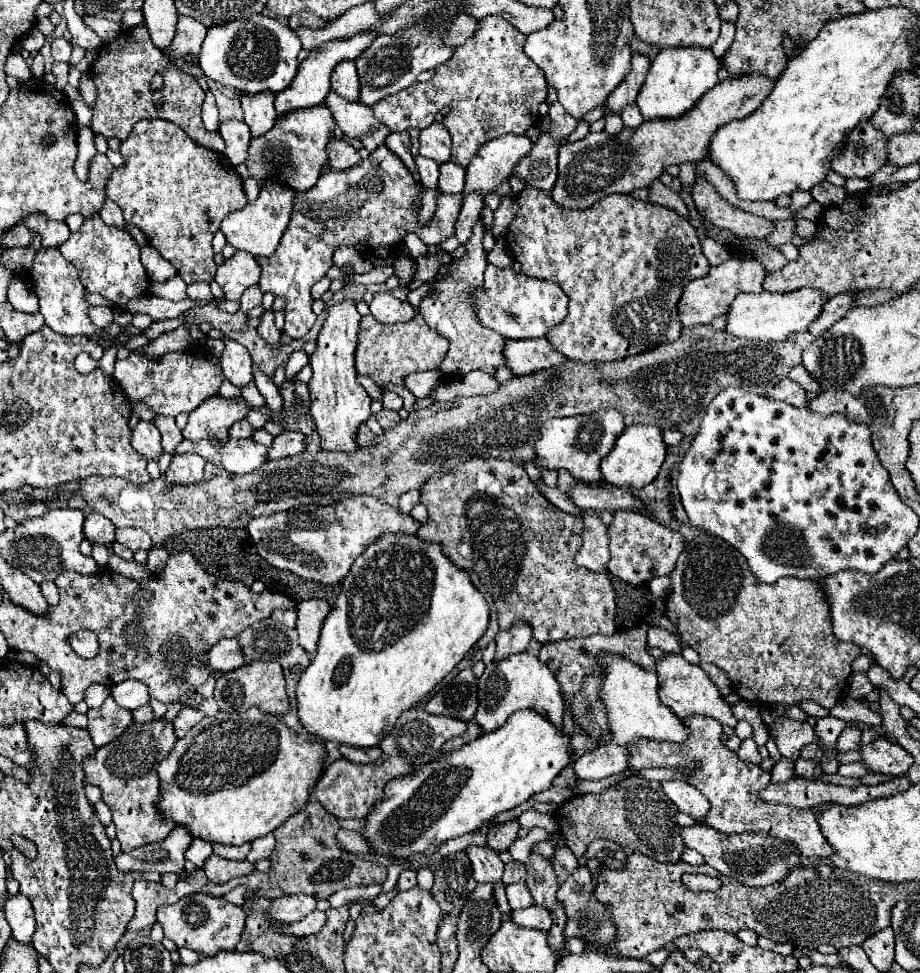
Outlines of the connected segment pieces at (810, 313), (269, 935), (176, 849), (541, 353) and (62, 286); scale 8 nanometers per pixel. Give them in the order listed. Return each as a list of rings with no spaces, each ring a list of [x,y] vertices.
[[[804,287],[790,293],[740,293],[730,311],[726,313],[726,333],[744,339],[766,339],[766,341],[780,341],[792,333],[806,331],[808,325],[820,315],[822,305],[826,299],[820,297],[818,289]]]
[[[264,897],[244,903],[244,909],[248,911],[244,939],[252,943],[252,951],[262,953],[264,957],[282,957],[292,951],[296,939],[278,935],[274,931],[274,921],[270,921],[266,915],[266,909],[270,907],[270,903],[272,901]]]
[[[176,827],[164,841],[148,843],[136,847],[130,853],[122,853],[114,857],[120,871],[156,871],[156,873],[182,873],[184,871],[184,855],[194,835],[186,831],[186,827]]]
[[[544,337],[526,341],[514,341],[514,339],[506,341],[504,359],[506,367],[514,375],[528,375],[566,361],[566,357],[562,357]]]
[[[42,247],[36,251],[30,275],[34,279],[34,293],[40,301],[40,313],[46,319],[48,327],[62,335],[98,335],[98,327],[88,317],[88,291],[80,283],[78,269],[70,261],[66,261],[56,247]]]

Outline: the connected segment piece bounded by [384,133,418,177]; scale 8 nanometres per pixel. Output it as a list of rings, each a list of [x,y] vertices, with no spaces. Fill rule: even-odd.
[[[390,133],[384,143],[408,167],[408,171],[416,177],[418,173],[416,173],[416,165],[414,165],[412,153],[410,153],[410,137],[408,137],[408,133]]]

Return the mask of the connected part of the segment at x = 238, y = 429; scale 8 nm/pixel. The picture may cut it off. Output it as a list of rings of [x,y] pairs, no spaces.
[[[240,419],[240,421],[236,421],[232,427],[230,427],[230,431],[228,431],[228,437],[230,439],[248,439],[250,435],[252,435],[252,427],[250,427],[250,423],[246,421],[246,419]]]

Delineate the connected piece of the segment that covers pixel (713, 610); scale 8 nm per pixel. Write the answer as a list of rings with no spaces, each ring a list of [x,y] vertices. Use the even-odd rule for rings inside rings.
[[[700,533],[692,539],[676,561],[672,577],[672,593],[666,599],[666,615],[678,627],[682,639],[700,655],[700,661],[712,663],[728,673],[734,693],[742,701],[754,705],[798,705],[802,701],[816,701],[832,709],[846,691],[846,681],[852,673],[850,665],[860,655],[856,643],[840,641],[830,623],[830,605],[824,597],[820,579],[784,577],[778,583],[762,583],[746,567],[746,559],[734,551],[724,539],[710,533]]]

